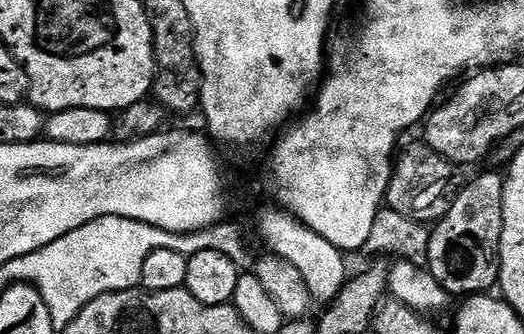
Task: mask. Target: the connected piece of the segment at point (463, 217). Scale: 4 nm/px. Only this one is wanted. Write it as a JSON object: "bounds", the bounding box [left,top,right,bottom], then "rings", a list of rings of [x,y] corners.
{"bounds":[427,171,504,297],"rings":[[[488,171],[477,179],[463,184],[454,205],[446,213],[446,217],[431,228],[429,237],[429,257],[427,270],[447,289],[449,296],[471,297],[491,292],[497,286],[500,277],[500,242],[502,241],[502,225],[504,224],[504,180],[503,174],[495,175]]]}

